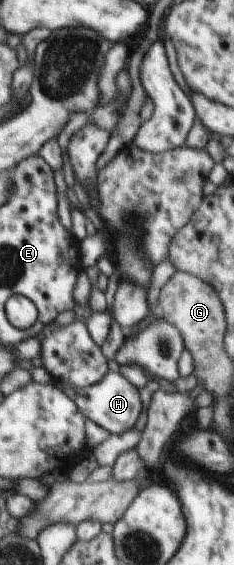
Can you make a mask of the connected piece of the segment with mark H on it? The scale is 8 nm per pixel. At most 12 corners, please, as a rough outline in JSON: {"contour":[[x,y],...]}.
{"contour":[[120,373],[77,388],[54,382],[109,434],[134,429],[140,393]]}

